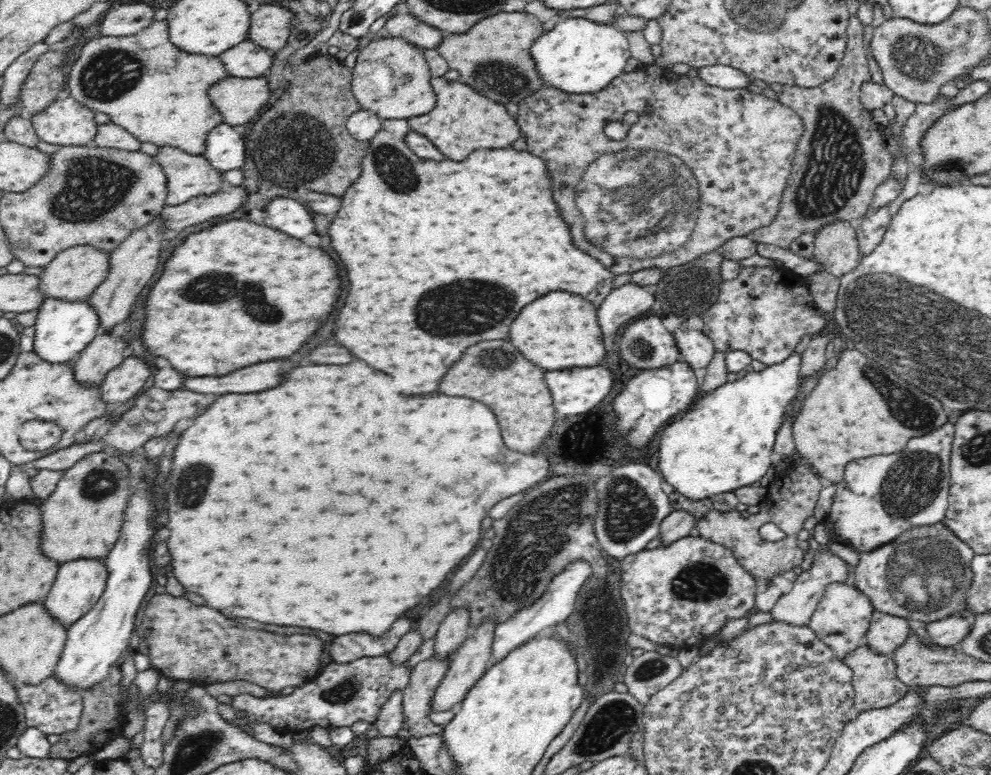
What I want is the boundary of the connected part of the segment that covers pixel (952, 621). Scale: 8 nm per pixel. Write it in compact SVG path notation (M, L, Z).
M946 617L926 623L926 636L934 645L957 647L960 640L970 632L970 619L964 617Z

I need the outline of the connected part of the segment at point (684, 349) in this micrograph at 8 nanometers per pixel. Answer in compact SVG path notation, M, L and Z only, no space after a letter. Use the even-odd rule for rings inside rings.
M681 323L673 334L680 351L680 360L685 360L694 370L708 366L717 350L702 330L690 329Z

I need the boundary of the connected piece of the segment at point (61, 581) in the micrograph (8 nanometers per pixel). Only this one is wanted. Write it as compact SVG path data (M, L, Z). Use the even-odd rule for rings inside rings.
M78 558L60 564L56 582L47 595L45 607L47 611L57 618L64 626L74 624L82 618L97 602L108 584L109 570L106 568L104 558Z

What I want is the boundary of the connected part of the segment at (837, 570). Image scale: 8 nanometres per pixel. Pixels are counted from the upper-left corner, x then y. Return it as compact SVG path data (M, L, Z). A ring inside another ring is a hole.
M816 553L811 567L797 576L794 588L788 594L782 594L770 610L772 621L794 626L809 626L817 604L825 596L825 589L833 583L847 583L849 565L840 557L826 553Z

